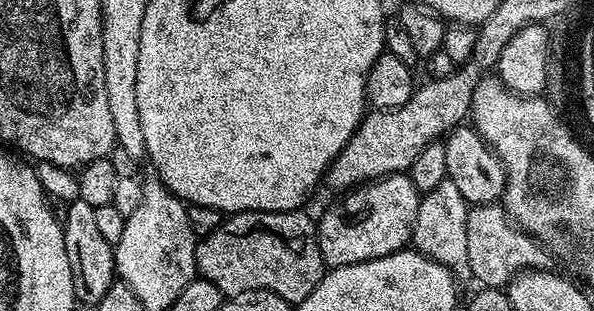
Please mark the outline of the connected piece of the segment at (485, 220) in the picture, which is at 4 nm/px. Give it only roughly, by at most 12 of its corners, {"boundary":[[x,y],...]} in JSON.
{"boundary":[[502,206],[468,210],[470,278],[506,288],[542,264],[539,240]]}

